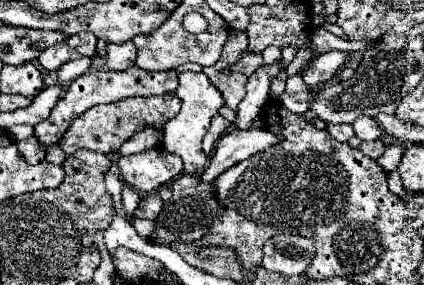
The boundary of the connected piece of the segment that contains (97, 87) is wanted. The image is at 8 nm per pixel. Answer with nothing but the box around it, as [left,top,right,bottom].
[35,65,177,147]

